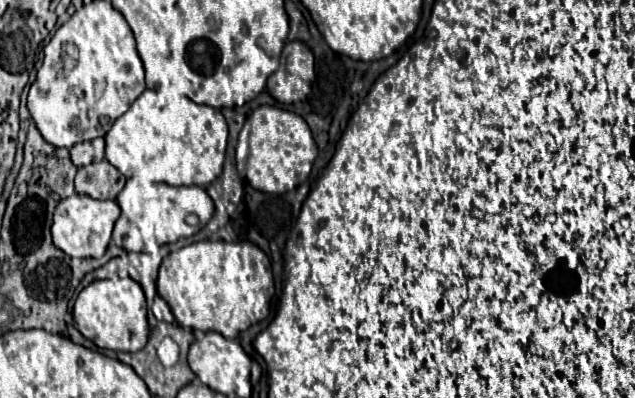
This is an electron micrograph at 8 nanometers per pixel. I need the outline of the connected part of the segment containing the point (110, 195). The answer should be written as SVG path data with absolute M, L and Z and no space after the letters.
M106 159L78 169L76 193L90 195L92 199L116 199L124 189L126 177Z

